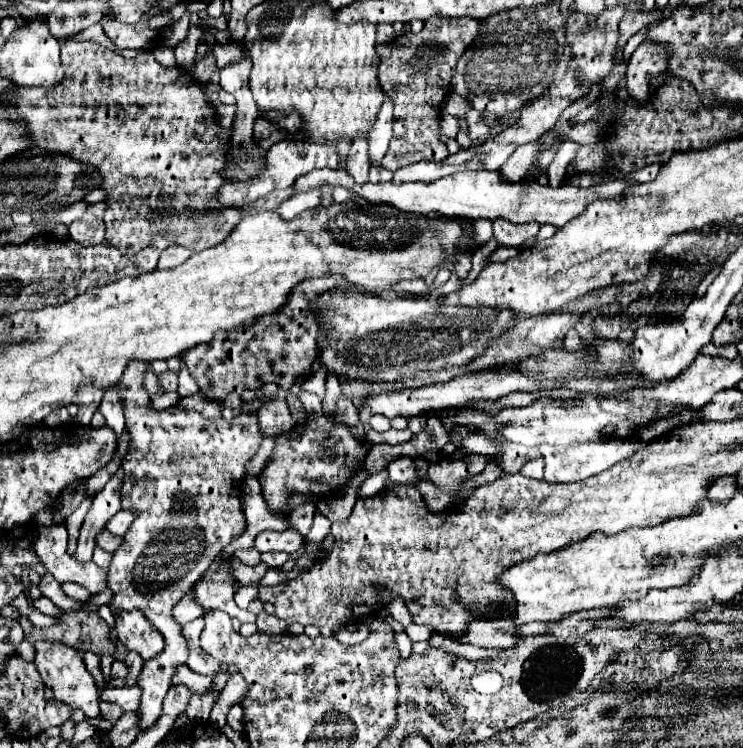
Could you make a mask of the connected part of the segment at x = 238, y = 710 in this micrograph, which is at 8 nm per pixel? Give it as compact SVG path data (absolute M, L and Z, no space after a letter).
M232 705L227 715L227 723L236 731L244 730L243 709L241 705Z

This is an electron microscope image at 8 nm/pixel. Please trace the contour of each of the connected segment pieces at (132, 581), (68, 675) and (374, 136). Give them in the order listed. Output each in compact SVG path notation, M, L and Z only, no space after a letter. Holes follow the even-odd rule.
M134 361L134 365L126 369L126 377L122 377L120 381L126 429L132 437L130 451L122 461L122 467L126 471L122 487L122 509L136 513L138 519L134 521L132 531L128 531L128 535L124 537L124 543L114 553L108 569L108 587L114 591L110 607L114 611L142 609L148 621L164 635L164 651L148 659L138 677L138 687L142 689L142 705L138 709L140 729L148 729L150 725L154 725L154 721L158 721L158 713L162 713L162 699L172 685L172 677L180 665L186 665L188 659L188 643L182 635L182 625L174 621L172 607L194 587L194 581L198 581L198 577L210 567L214 557L230 543L230 539L246 529L246 517L240 503L240 483L246 477L246 463L256 455L262 441L260 421L254 413L236 415L232 421L208 421L194 411L182 411L176 407L156 411L150 405L148 391L142 389L146 367L148 365L138 365L138 361ZM192 513L208 513L208 525L200 523Z
M38 641L36 645L36 659L34 665L38 673L42 675L42 681L46 687L50 687L56 695L56 701L62 701L66 705L72 705L76 709L82 709L88 717L98 717L98 687L94 683L94 677L88 673L82 655L58 641Z
M386 95L380 111L376 113L376 121L374 121L374 125L370 127L370 133L368 133L372 165L380 165L382 157L388 151L388 145L390 145L390 139L392 139L392 121L394 121L392 99Z

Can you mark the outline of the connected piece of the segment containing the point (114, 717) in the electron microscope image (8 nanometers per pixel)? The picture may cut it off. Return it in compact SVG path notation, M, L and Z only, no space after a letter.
M102 703L102 715L104 715L104 719L116 723L122 713L124 713L124 711L118 709L118 705L114 705L114 703Z

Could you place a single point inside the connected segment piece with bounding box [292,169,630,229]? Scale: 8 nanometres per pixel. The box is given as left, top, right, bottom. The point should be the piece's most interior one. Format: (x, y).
(475, 195)

